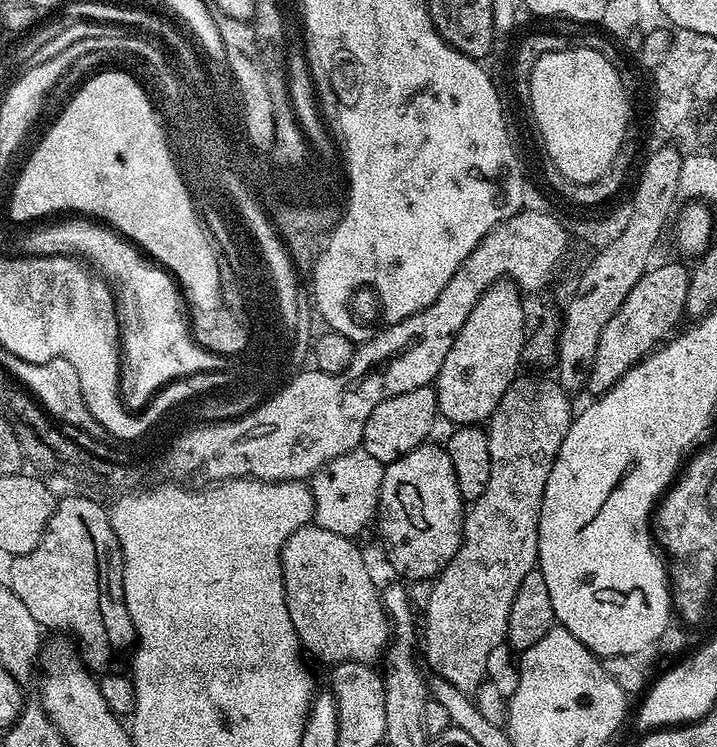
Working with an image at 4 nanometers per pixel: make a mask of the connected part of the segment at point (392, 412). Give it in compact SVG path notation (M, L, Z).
M435 387L415 388L406 390L406 394L394 394L394 398L386 398L374 406L370 418L366 418L366 430L362 447L370 458L378 458L385 466L392 464L398 458L410 454L410 450L425 443L432 432L432 427L438 421Z

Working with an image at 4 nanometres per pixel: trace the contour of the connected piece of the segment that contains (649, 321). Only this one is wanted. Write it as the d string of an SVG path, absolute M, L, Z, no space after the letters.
M658 264L638 278L634 290L626 294L626 302L618 306L618 314L606 322L606 330L602 330L602 338L598 338L598 354L594 354L594 366L586 385L593 397L599 398L612 389L637 362L649 356L657 345L667 341L681 327L680 319L685 319L689 269L680 264Z

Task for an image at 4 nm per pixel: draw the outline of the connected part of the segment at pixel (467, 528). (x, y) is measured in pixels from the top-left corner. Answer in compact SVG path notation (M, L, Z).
M517 375L515 382L502 394L502 402L487 421L486 431L490 442L490 482L482 498L471 501L464 513L464 537L458 554L450 558L447 566L435 577L428 596L428 609L422 612L422 652L428 655L428 664L441 680L450 682L458 690L472 694L486 680L486 658L494 646L505 643L508 635L510 606L514 606L514 594L522 586L522 578L530 574L538 564L538 522L540 507L546 490L550 470L556 461L558 450L566 438L574 419L569 393L559 379L547 380L547 375Z

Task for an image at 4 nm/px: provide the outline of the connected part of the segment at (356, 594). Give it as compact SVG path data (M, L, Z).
M313 522L294 530L294 534L290 534L284 549L280 551L290 622L294 622L301 649L309 657L317 656L325 666L351 660L372 666L383 657L384 650L388 647L390 625L384 609L382 592L379 587L376 589L376 584L372 581L372 572L368 569L368 564L356 543L353 537L334 534L334 530L319 528Z

